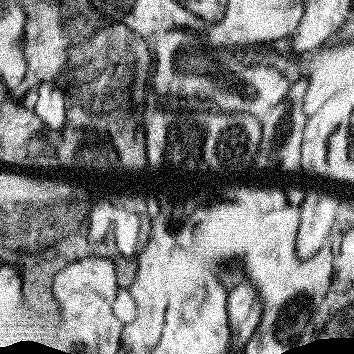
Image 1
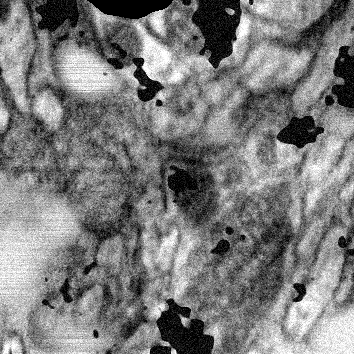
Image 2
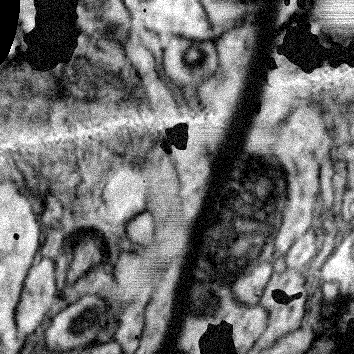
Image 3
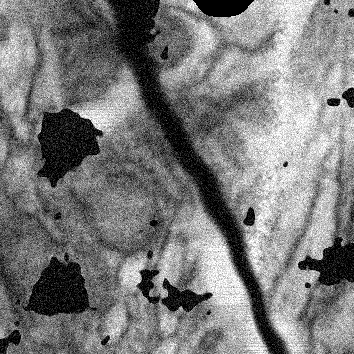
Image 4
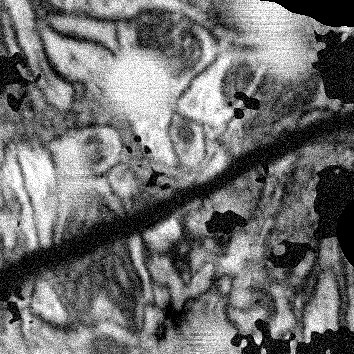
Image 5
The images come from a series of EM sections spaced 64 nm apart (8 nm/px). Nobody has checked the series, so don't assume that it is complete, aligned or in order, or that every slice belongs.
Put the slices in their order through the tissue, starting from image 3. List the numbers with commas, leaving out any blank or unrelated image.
3, 5, 2, 4, 1

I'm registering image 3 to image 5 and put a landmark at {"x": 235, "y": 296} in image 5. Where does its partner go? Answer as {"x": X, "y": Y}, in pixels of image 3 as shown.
{"x": 101, "y": 245}

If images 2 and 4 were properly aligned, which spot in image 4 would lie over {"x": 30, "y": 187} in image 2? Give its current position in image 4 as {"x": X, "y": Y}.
{"x": 36, "y": 207}

